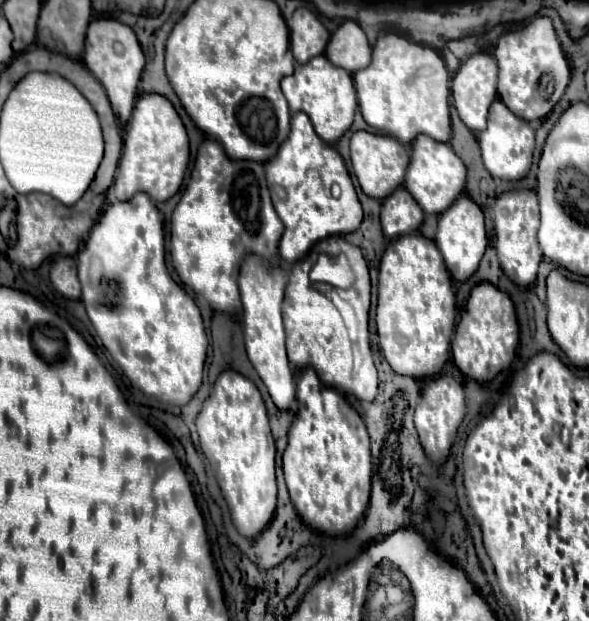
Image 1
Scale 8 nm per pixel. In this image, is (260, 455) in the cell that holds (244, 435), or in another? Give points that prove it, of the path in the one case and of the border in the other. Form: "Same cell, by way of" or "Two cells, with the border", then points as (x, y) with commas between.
Same cell, by way of (261, 439)

